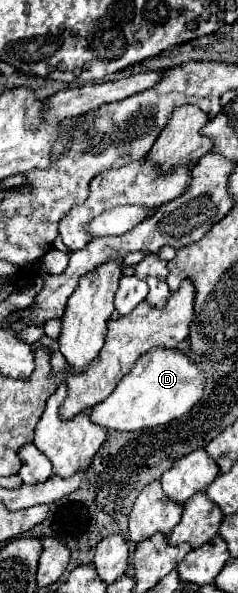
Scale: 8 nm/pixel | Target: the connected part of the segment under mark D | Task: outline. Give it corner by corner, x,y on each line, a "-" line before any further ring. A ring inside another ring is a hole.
154,348
118,382
116,390
90,410
90,420
112,430
142,430
184,416
204,394
204,372
172,348

